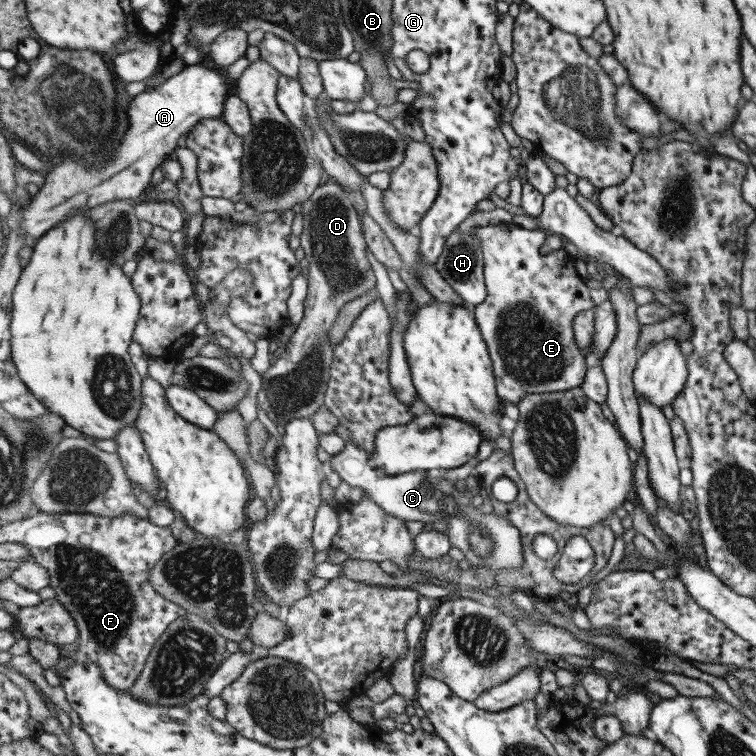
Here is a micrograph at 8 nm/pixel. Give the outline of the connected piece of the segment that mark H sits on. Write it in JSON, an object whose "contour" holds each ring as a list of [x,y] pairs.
{"contour":[[[457,228],[449,235],[443,253],[441,253],[441,257],[439,257],[439,261],[436,264],[437,271],[443,275],[443,278],[455,289],[455,292],[470,306],[477,306],[487,298],[488,290],[484,266],[483,243],[481,243],[481,239],[475,235],[473,229],[465,232],[461,228]]]}

